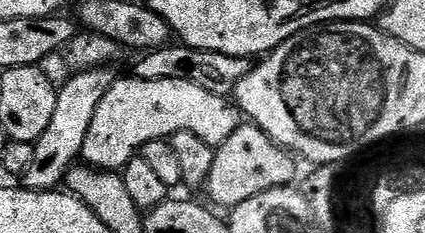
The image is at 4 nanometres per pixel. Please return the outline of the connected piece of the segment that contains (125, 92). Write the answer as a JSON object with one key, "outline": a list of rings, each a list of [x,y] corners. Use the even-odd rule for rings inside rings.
{"outline":[[[134,77],[116,78],[115,84],[101,97],[101,105],[97,105],[97,113],[93,113],[93,121],[89,125],[89,133],[85,133],[83,142],[82,162],[97,171],[114,171],[126,167],[130,159],[142,152],[143,146],[149,141],[158,139],[170,140],[177,133],[193,133],[201,137],[210,147],[220,147],[230,135],[239,128],[241,112],[230,98],[209,93],[201,89],[201,85],[193,85],[193,81],[145,81]]]}

